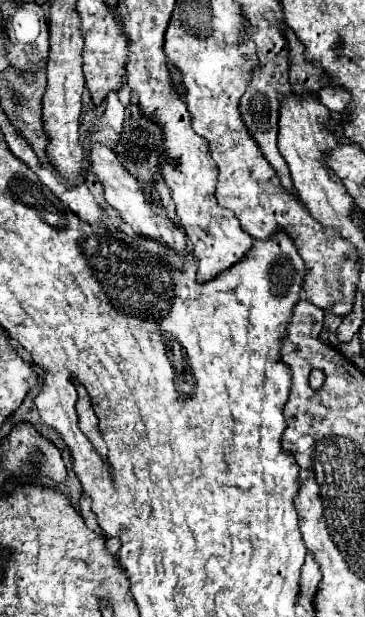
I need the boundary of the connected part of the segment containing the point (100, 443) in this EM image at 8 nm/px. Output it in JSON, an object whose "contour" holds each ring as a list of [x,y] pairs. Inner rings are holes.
{"contour":[[[76,384],[76,392],[78,392],[78,402],[76,402],[78,426],[80,426],[80,430],[84,432],[84,436],[92,442],[94,450],[96,450],[96,452],[104,458],[104,462],[108,464],[108,460],[106,460],[106,452],[108,452],[108,450],[106,450],[106,444],[104,444],[104,440],[102,440],[102,436],[100,436],[98,418],[96,418],[92,406],[90,406],[90,398],[88,398],[84,386],[80,386],[80,384]]]}

